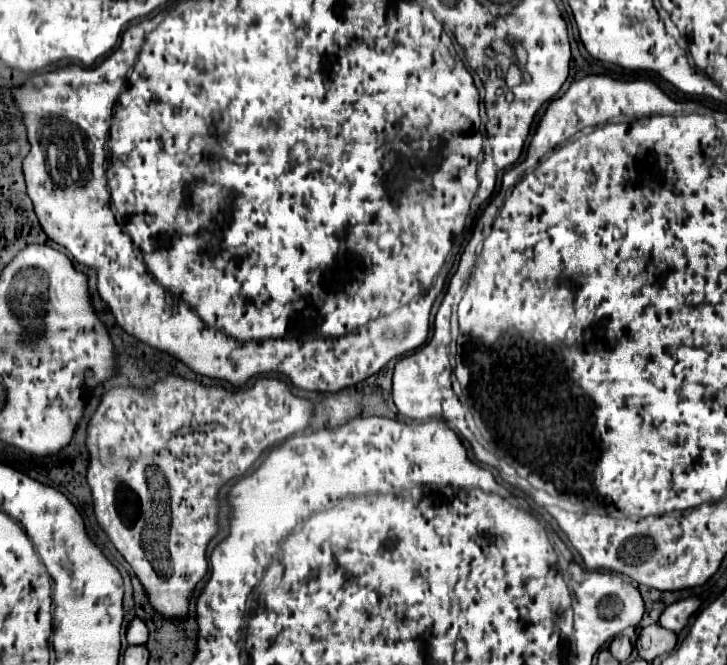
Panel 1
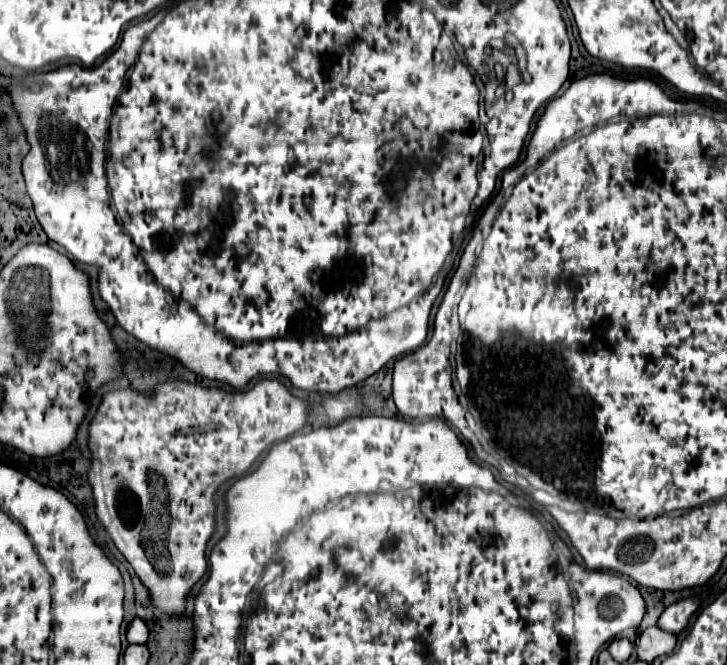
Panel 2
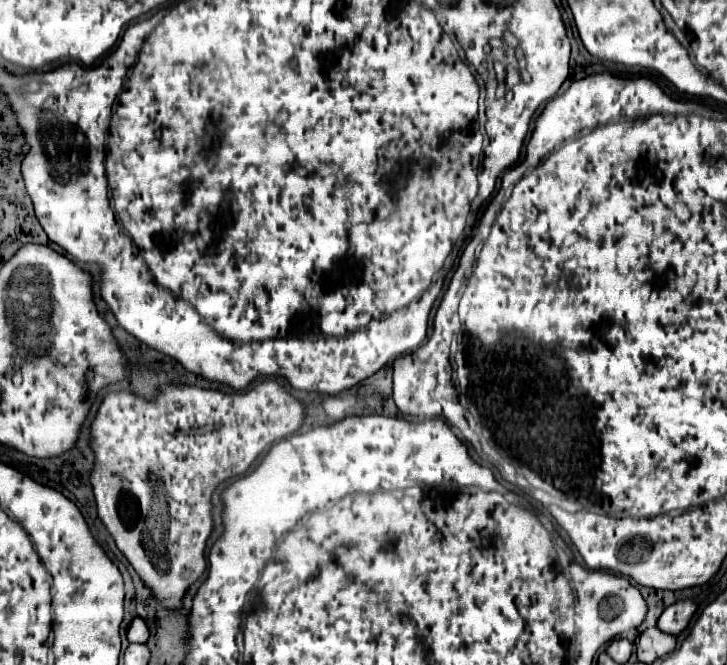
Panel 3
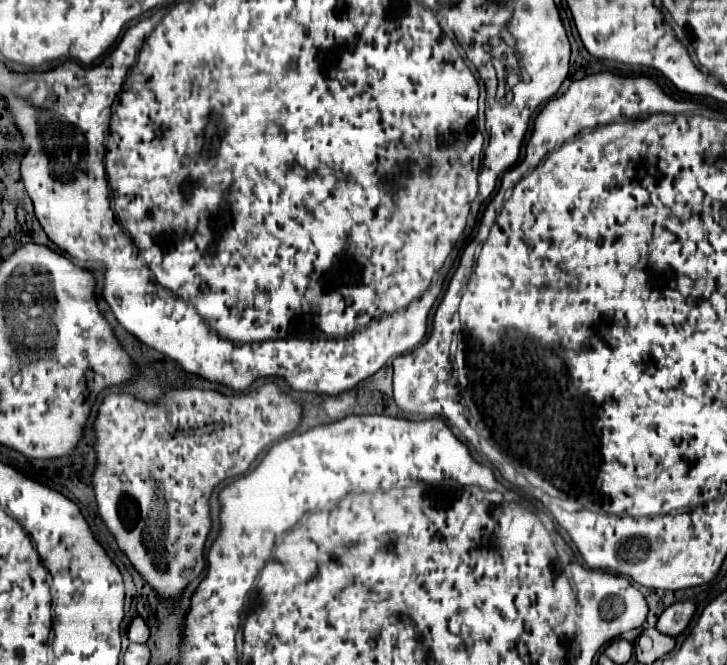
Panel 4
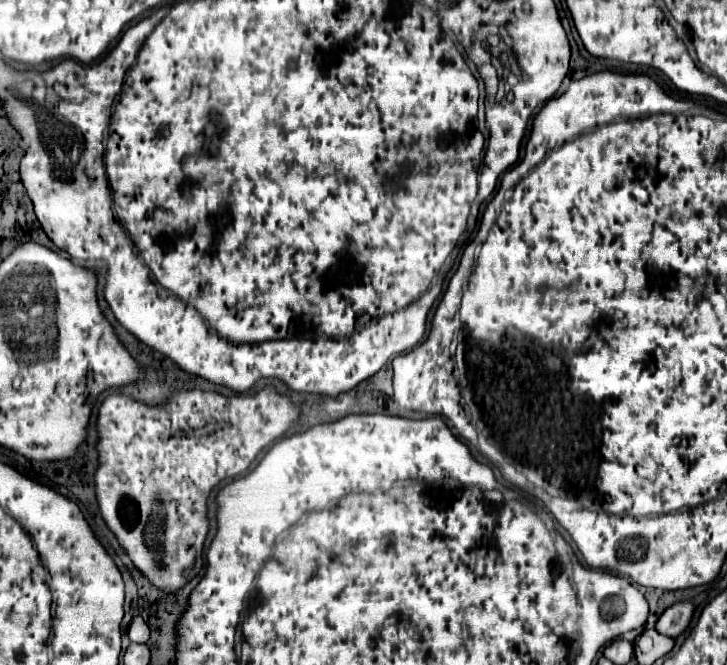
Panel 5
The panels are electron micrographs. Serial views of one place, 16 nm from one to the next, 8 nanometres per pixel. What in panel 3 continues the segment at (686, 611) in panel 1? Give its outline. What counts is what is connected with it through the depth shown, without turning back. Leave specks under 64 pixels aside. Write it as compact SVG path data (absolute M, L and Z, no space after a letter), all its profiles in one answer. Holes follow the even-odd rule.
M682 600L668 606L662 616L658 618L658 628L672 636L678 636L690 622L692 614L696 612L696 604L692 600Z

